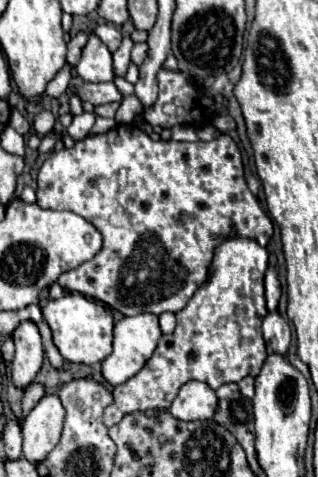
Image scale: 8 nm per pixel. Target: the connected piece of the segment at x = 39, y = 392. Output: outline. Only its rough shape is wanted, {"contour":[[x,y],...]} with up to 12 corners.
{"contour":[[32,382],[24,390],[24,416],[44,396],[44,386]]}

